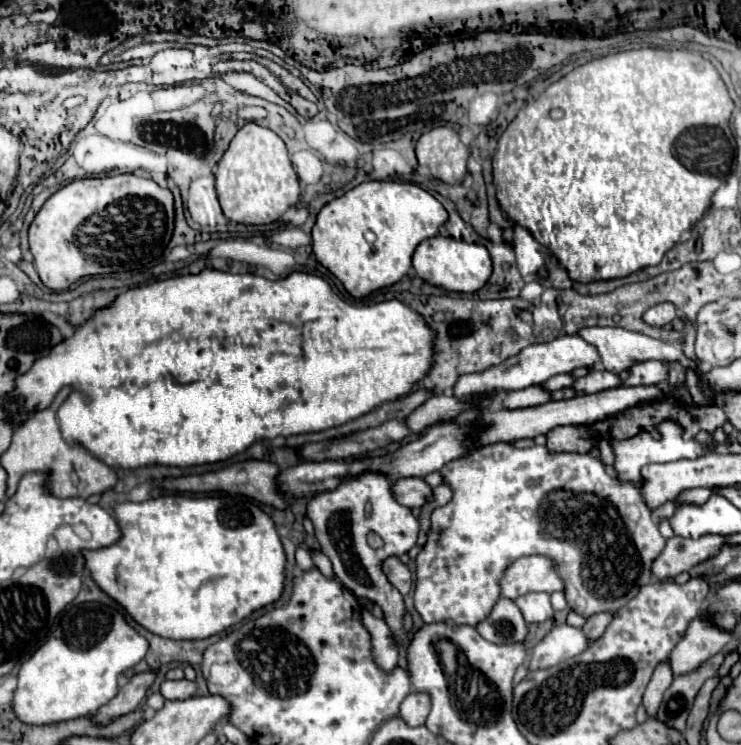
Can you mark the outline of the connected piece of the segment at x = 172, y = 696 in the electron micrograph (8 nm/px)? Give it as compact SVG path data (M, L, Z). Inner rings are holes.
M182 679L182 681L164 681L160 685L160 693L164 699L168 701L176 701L176 699L188 699L196 693L196 683Z

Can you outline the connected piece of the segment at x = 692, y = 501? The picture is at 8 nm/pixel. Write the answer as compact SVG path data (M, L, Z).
M688 489L688 491L682 491L674 501L680 505L704 505L712 493L710 489Z

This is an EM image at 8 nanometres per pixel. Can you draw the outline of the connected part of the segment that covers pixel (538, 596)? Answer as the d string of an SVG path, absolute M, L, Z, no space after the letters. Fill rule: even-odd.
M528 593L518 597L514 603L520 607L526 623L542 623L554 613L548 593Z

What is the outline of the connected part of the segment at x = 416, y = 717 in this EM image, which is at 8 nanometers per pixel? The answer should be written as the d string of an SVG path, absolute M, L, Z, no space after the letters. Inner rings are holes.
M412 691L400 705L400 717L412 727L424 725L428 713L430 713L430 695L428 693Z

